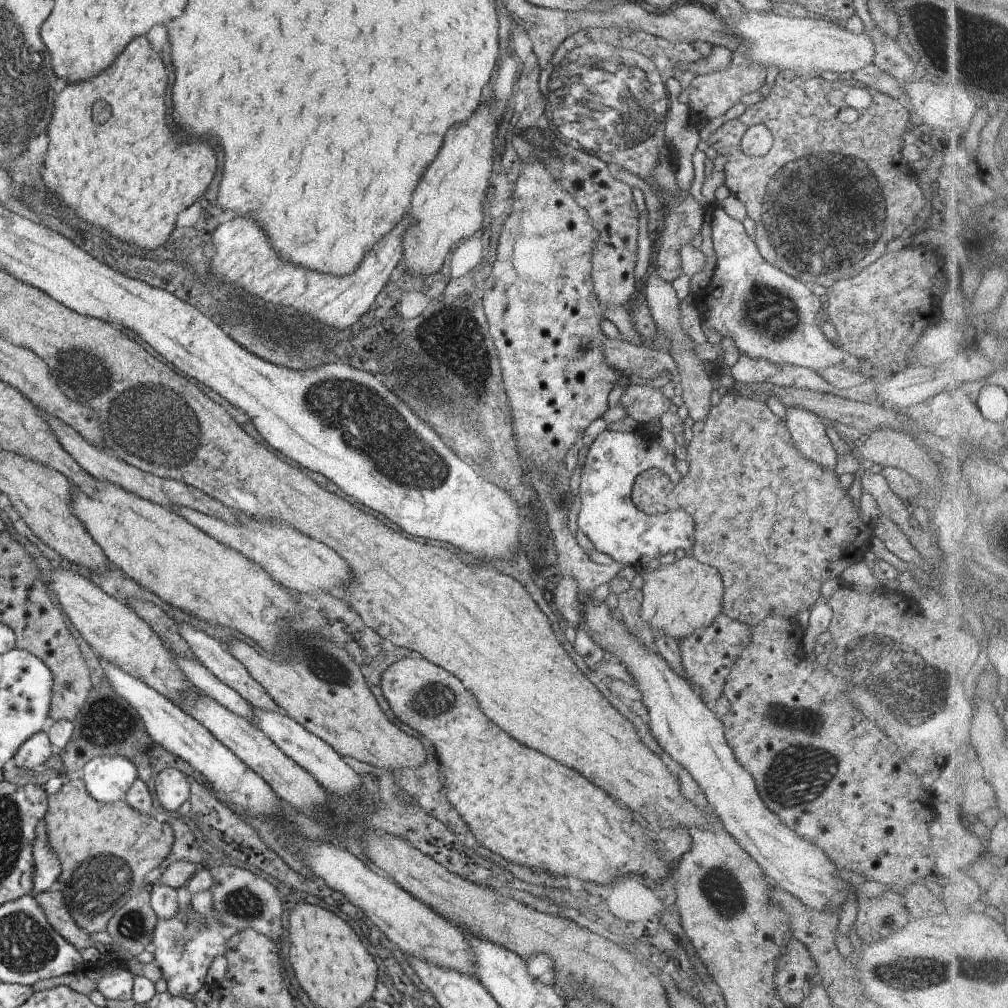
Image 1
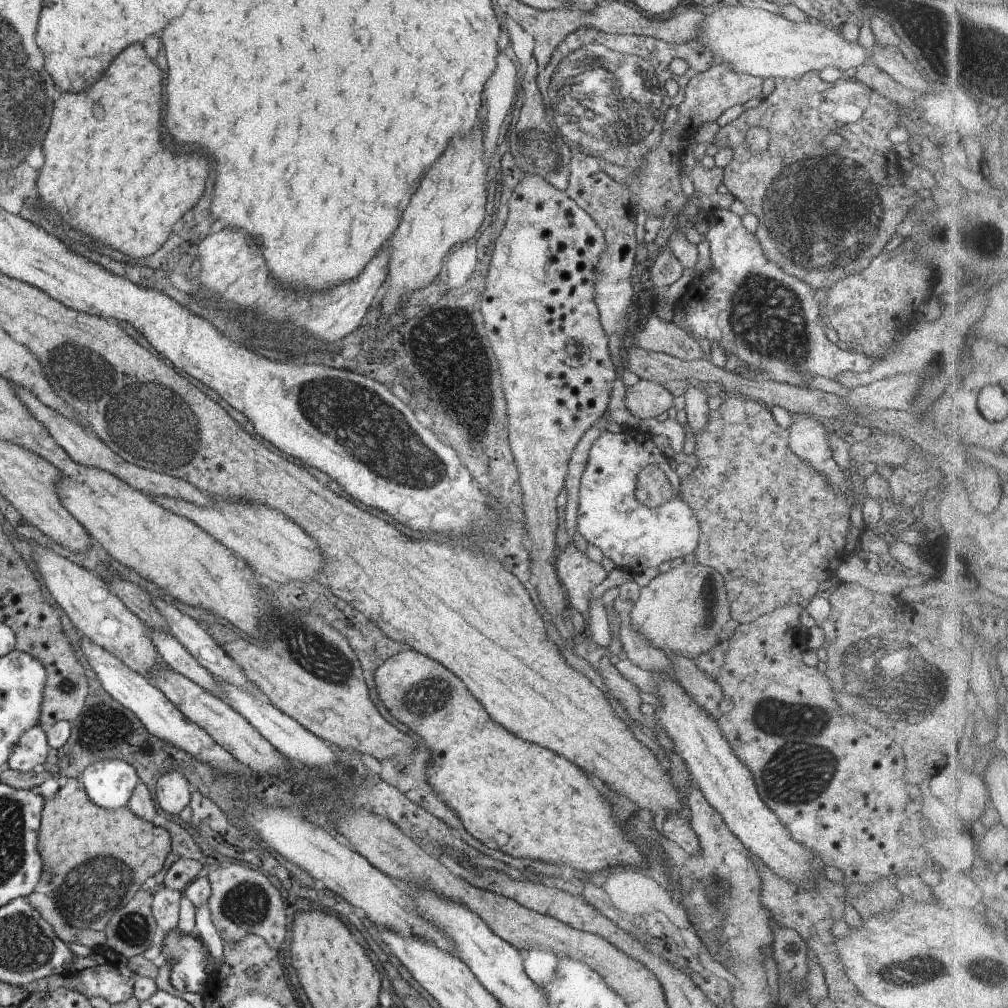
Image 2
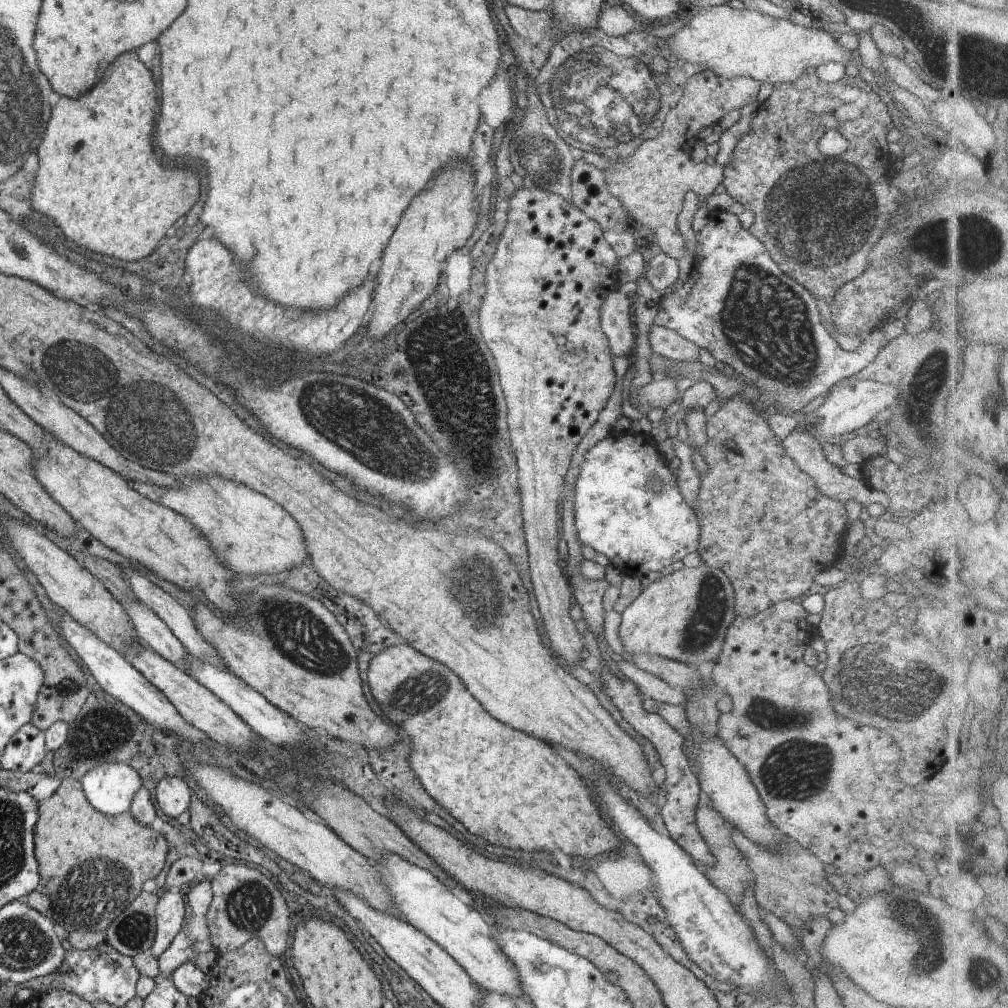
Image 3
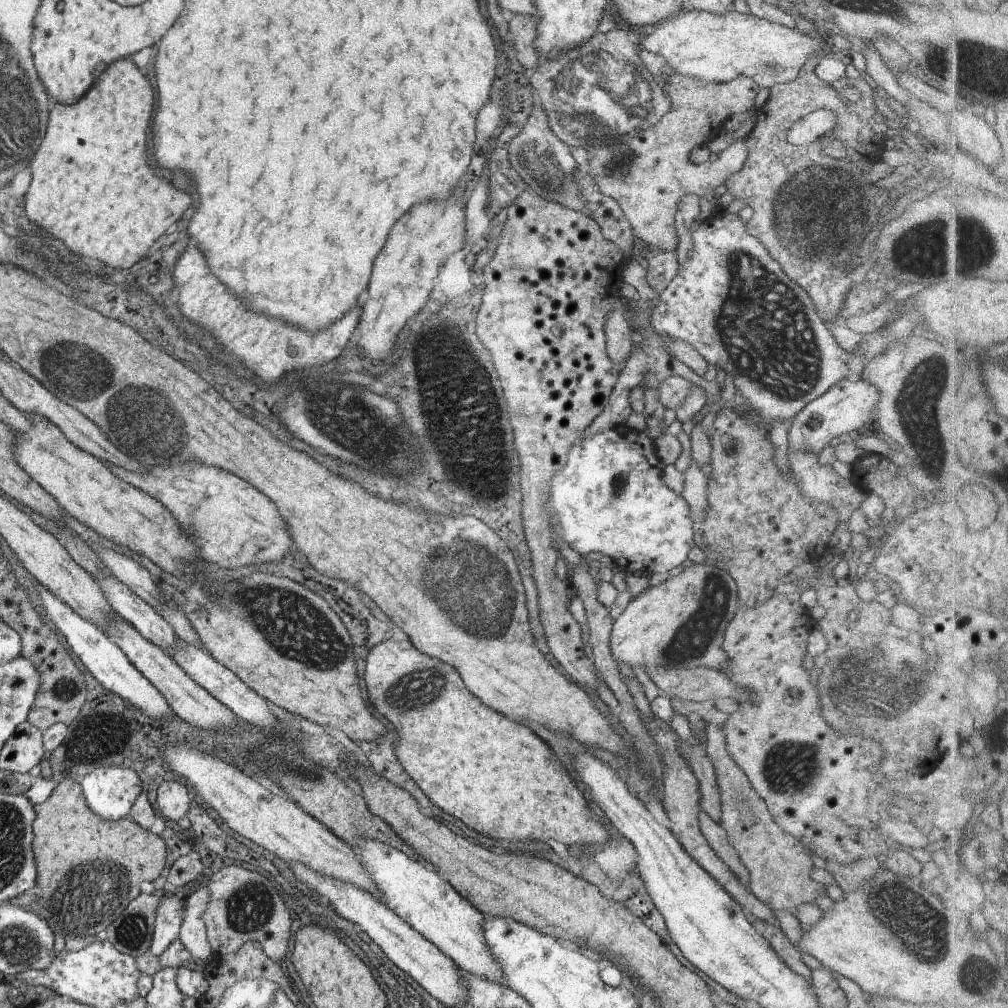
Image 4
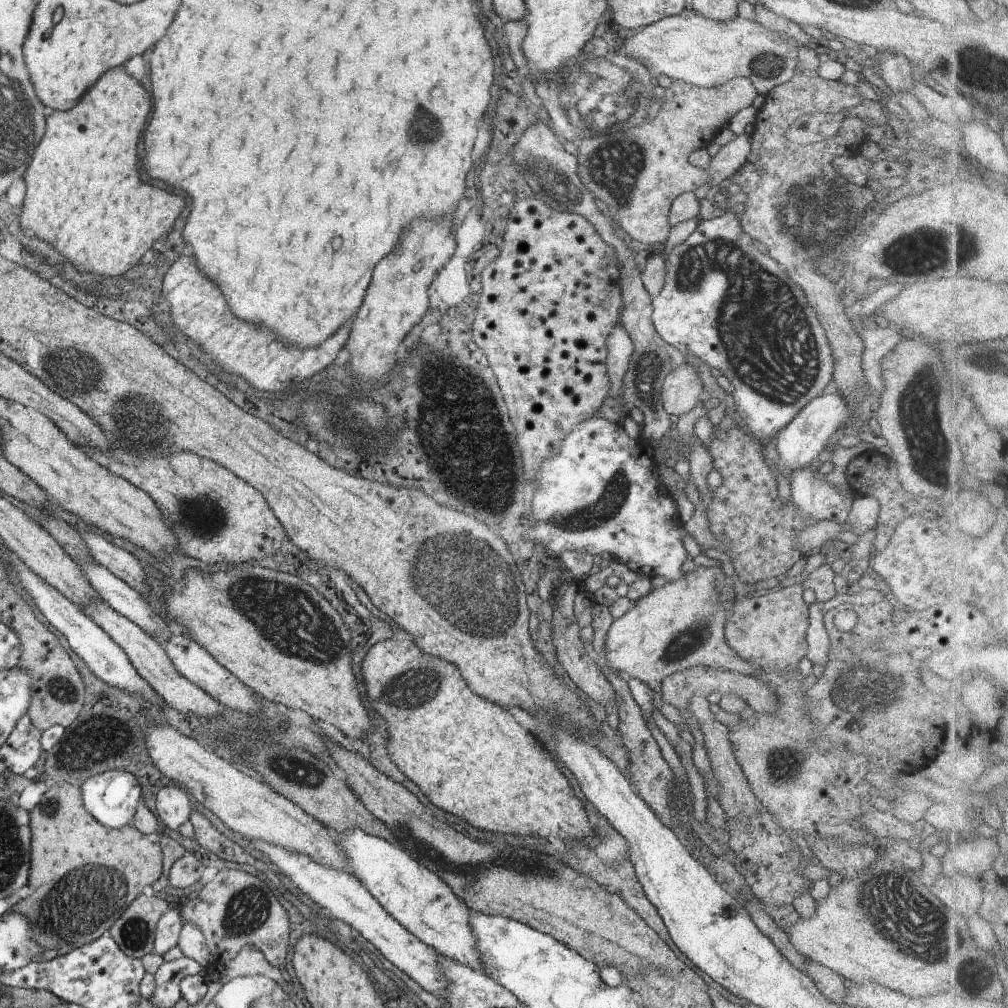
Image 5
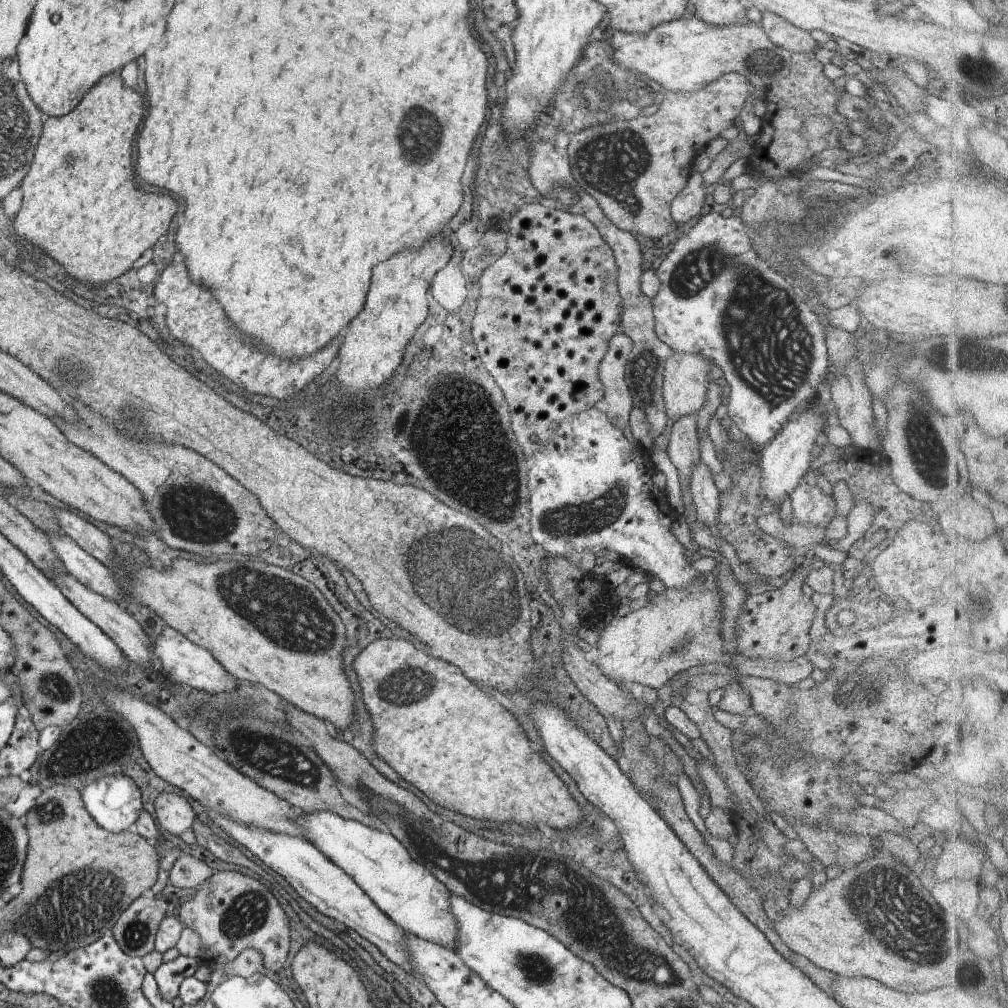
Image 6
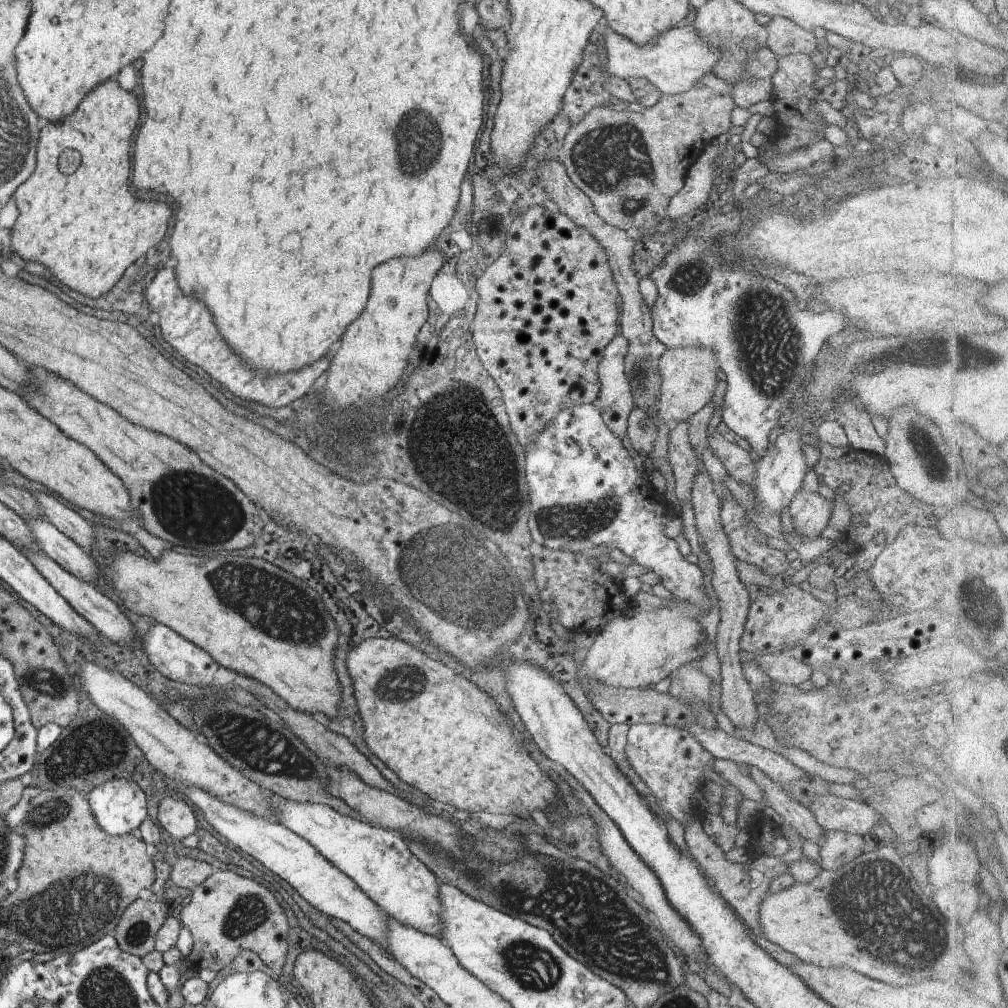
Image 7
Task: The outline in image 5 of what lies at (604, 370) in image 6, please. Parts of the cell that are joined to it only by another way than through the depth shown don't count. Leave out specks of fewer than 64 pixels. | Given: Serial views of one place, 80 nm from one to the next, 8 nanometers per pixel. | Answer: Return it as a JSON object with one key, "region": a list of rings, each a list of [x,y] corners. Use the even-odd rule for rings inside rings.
{"region":[[[619,321],[618,324],[613,326],[607,338],[607,367],[611,382],[608,396],[614,396],[619,399],[619,392],[623,386],[622,379],[629,367],[632,353],[632,339]]]}

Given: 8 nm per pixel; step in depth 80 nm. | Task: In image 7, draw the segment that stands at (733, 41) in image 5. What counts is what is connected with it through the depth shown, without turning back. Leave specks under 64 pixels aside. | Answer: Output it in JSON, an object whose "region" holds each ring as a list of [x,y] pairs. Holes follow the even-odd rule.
{"region":[[[693,24],[673,26],[643,45],[633,43],[629,38],[610,30],[605,35],[608,74],[624,80],[646,78],[664,95],[689,91],[705,74],[712,73],[723,57],[723,52],[718,47],[713,47],[701,39]]]}

